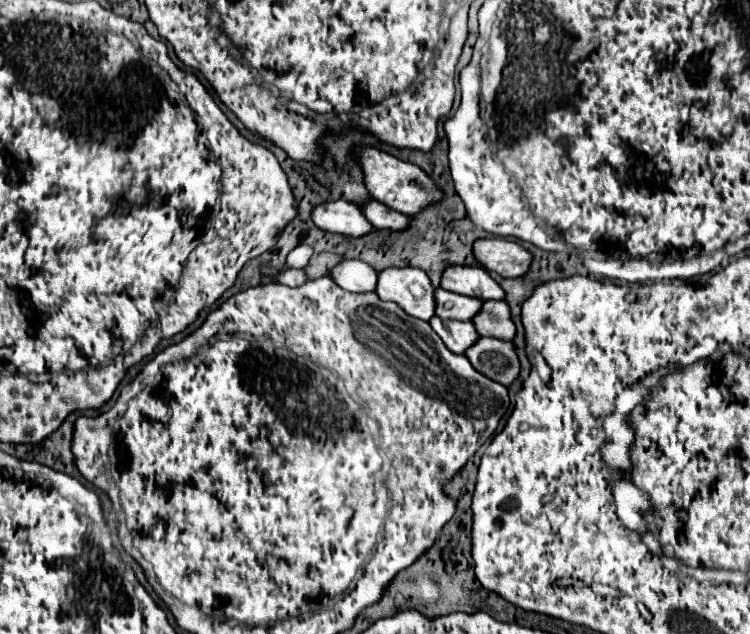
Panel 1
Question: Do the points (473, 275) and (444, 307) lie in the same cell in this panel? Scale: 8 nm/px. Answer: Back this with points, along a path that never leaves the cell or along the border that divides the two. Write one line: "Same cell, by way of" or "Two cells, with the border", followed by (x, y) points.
Two cells, with the border (438, 287), (443, 288), (443, 290), (448, 290), (449, 292), (454, 292), (455, 294), (470, 296), (482, 301)

